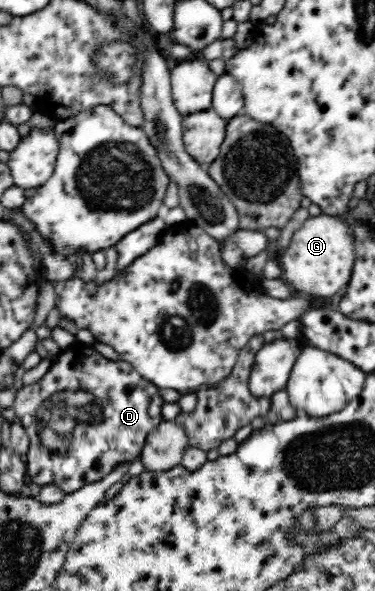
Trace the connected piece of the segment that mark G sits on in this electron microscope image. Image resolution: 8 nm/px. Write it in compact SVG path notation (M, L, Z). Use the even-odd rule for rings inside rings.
M321 213L309 216L294 232L289 246L279 256L282 279L294 292L328 298L345 289L356 261L353 240L347 231L343 221Z

